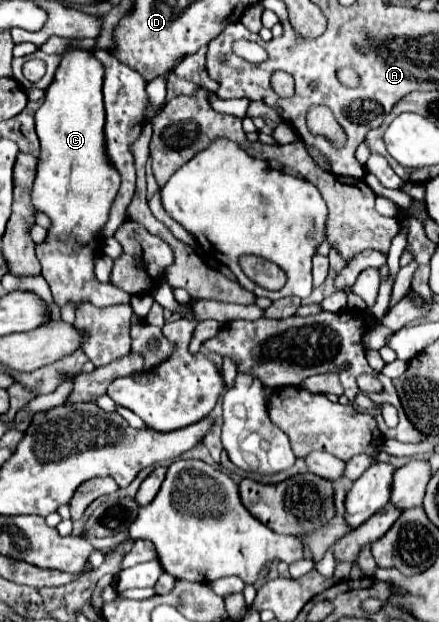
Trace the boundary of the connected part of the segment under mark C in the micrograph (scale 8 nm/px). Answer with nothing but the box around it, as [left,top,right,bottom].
[33,49,129,307]

